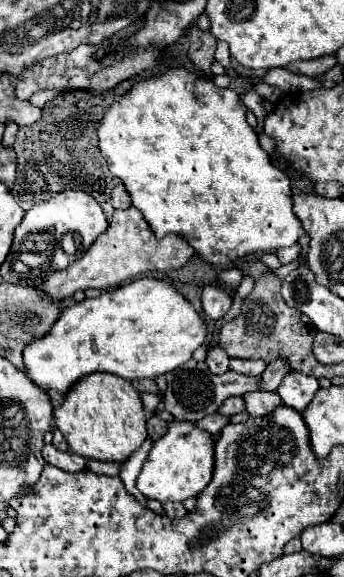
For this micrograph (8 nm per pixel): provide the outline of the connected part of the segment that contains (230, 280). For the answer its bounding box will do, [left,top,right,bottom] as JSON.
[218,267,242,290]

